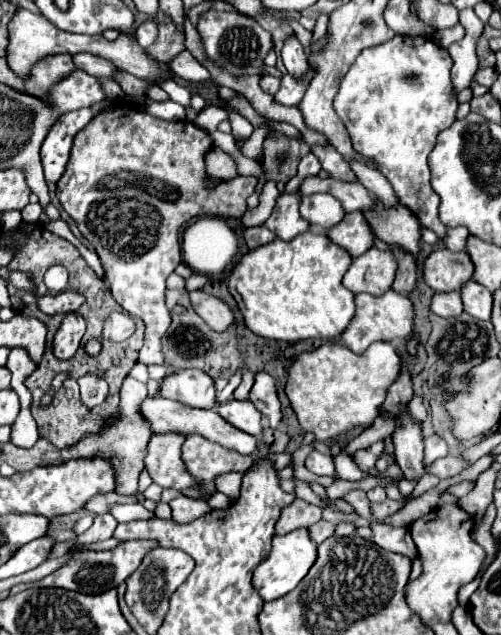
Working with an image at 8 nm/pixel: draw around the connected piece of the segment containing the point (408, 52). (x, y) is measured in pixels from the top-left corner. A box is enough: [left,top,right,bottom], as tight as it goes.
[335,34,457,238]

